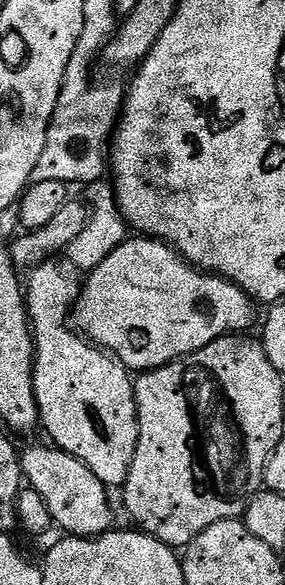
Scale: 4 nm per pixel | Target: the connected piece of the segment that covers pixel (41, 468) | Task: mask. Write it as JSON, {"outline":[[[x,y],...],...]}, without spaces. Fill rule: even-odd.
{"outline":[[[54,445],[22,448],[21,462],[29,487],[40,494],[51,514],[51,522],[71,537],[89,539],[112,530],[113,518],[107,500],[108,486],[77,457]]]}

